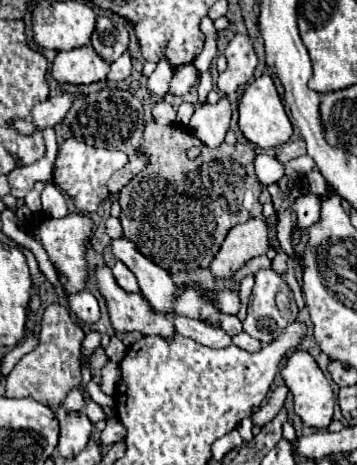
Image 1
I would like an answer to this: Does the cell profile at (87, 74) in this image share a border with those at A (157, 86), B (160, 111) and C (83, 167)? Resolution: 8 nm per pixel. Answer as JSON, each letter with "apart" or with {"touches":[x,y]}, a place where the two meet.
{"A":"apart","B":"apart","C":"apart"}

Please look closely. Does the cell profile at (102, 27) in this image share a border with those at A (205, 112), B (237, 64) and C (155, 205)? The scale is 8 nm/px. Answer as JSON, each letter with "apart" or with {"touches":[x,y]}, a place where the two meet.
{"A":"apart","B":"apart","C":"apart"}

